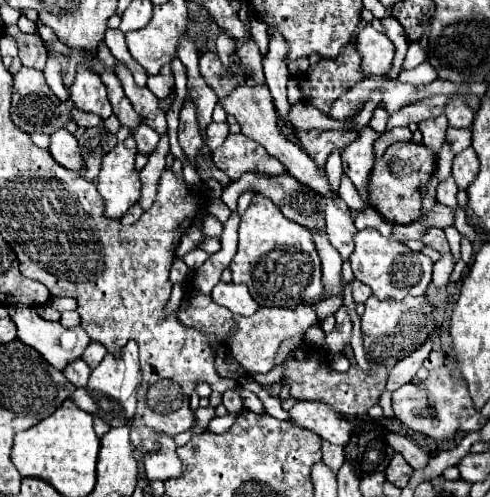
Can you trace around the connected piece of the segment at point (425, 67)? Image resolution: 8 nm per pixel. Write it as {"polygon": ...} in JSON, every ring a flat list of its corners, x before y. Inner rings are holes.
{"polygon":[[423,61,419,67,411,69,411,71,403,71,399,73,399,81,403,83,413,83,413,85,426,85,437,79,437,71,427,63]]}

